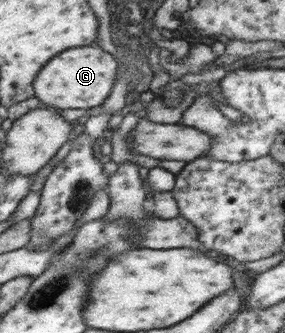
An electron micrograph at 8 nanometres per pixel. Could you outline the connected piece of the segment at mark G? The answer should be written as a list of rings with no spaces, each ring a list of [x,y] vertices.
[[[87,46],[85,48],[73,48],[69,52],[63,52],[61,56],[55,56],[45,64],[45,72],[37,76],[37,100],[47,107],[67,110],[67,108],[93,108],[104,102],[109,96],[116,82],[115,60],[111,54],[97,48]]]

